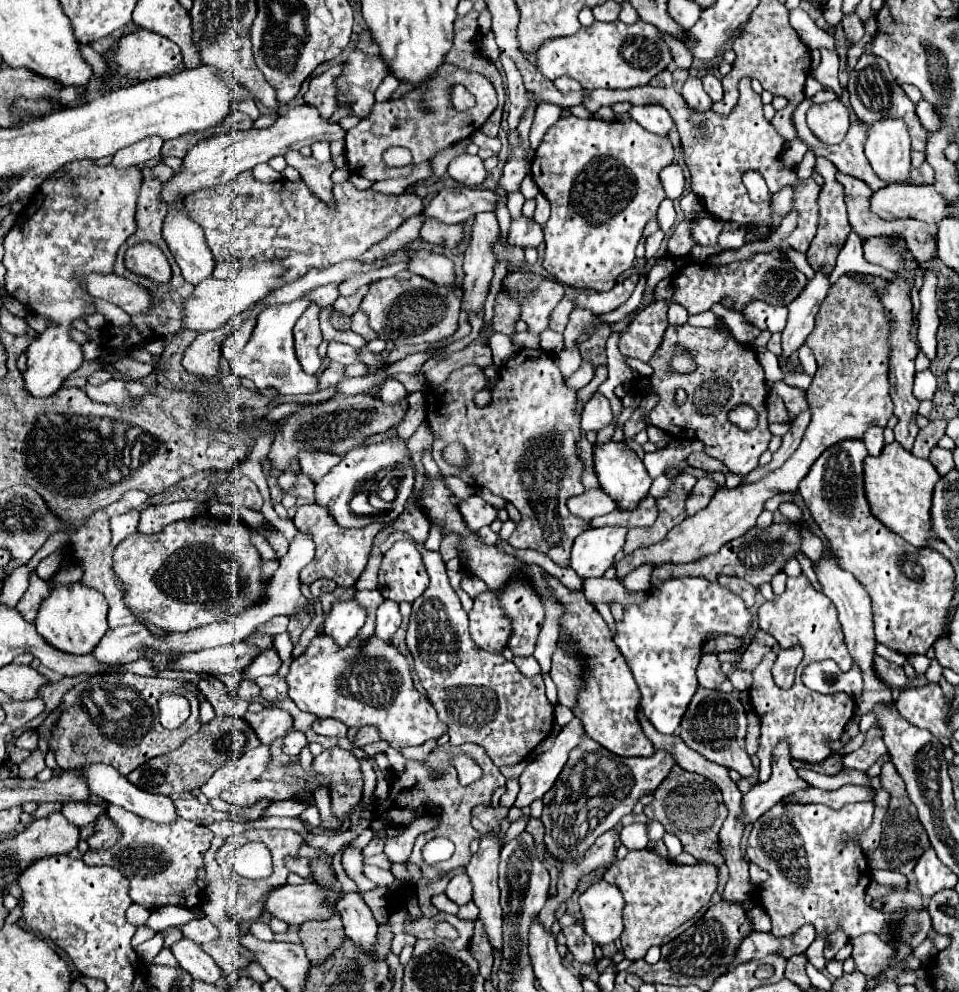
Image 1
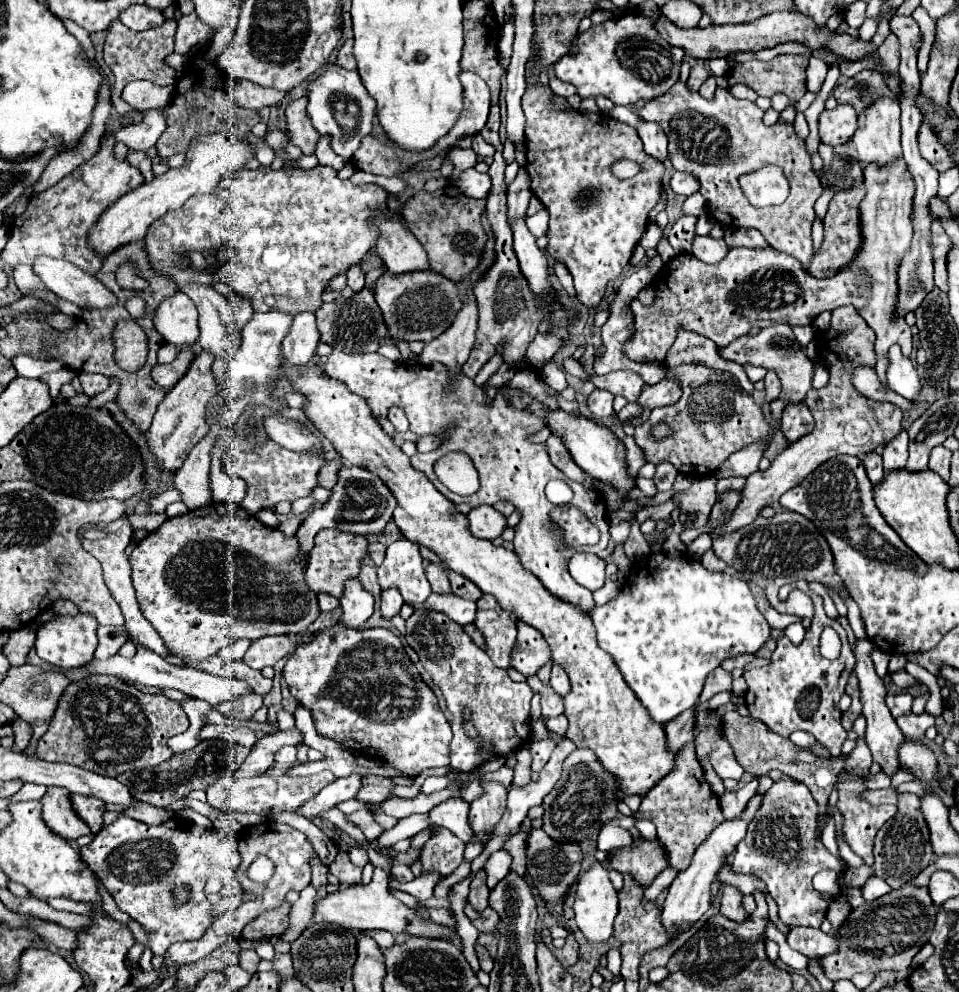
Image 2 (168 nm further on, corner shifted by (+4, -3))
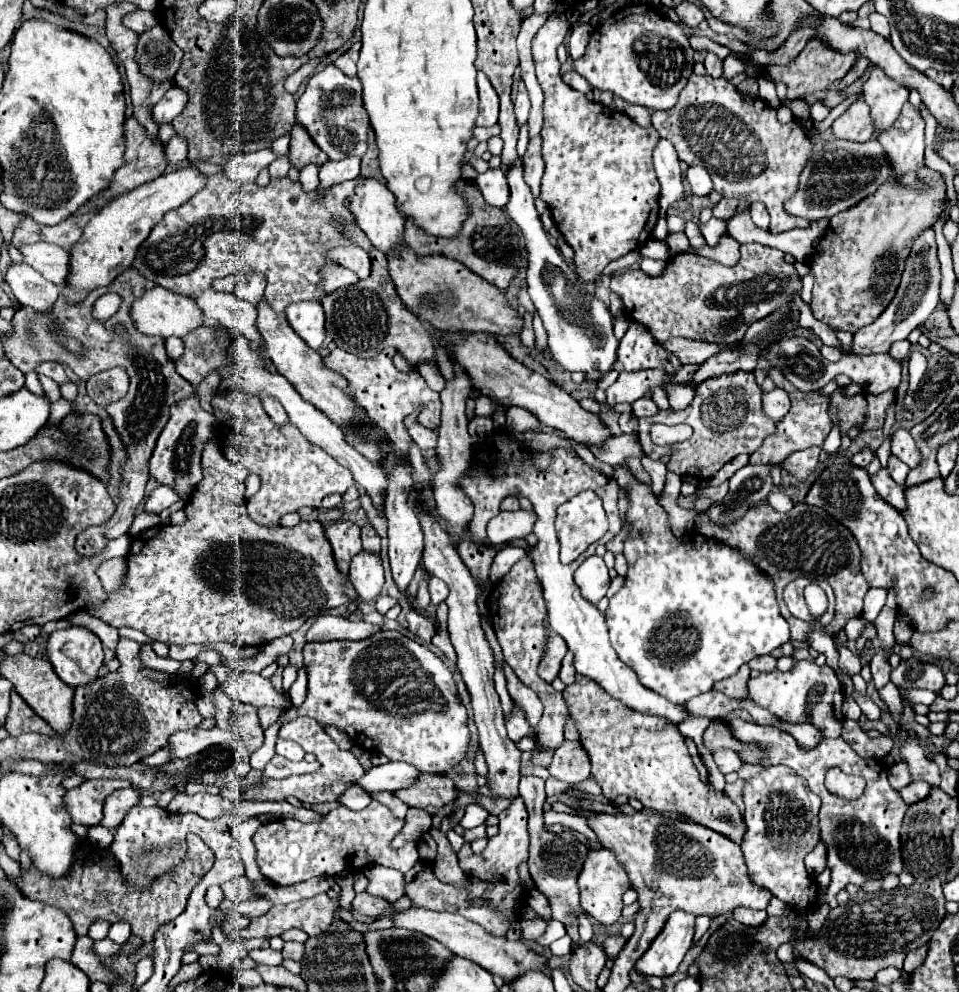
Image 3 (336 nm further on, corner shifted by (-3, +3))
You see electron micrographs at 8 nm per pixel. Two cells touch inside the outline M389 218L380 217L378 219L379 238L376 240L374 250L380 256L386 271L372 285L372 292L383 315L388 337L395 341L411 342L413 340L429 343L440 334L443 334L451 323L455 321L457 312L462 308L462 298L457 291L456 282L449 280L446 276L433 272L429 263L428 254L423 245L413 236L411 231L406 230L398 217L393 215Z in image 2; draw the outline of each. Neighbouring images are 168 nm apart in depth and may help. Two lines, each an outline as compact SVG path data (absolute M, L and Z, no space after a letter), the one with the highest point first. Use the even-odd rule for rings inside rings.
M398 217L378 219L379 238L376 240L374 250L380 256L386 271L399 273L427 271L431 269L428 254L423 245L406 230Z
M432 269L409 271L402 275L385 271L373 283L372 292L383 315L388 337L408 343L413 340L429 343L443 334L455 321L464 303L455 283Z

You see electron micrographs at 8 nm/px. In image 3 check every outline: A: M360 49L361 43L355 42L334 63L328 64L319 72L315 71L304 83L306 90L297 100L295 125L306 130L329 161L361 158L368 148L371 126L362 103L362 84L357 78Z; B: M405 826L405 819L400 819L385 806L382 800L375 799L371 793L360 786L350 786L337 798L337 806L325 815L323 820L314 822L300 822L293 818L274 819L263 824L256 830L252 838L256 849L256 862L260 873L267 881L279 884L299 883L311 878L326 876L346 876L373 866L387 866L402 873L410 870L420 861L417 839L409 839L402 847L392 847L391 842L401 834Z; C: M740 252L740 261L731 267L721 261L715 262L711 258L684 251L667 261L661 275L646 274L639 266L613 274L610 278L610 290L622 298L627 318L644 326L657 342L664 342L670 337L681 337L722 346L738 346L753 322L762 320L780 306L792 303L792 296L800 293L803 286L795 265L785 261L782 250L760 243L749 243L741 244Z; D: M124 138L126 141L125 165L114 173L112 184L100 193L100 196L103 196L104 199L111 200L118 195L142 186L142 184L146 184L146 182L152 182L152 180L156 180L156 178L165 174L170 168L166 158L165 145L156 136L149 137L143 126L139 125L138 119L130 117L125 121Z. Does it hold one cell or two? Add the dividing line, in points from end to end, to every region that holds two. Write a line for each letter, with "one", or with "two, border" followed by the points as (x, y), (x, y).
A: two, border (332, 63), (348, 76), (356, 77)
B: two, border (375, 799), (362, 809), (352, 811), (344, 805), (337, 805)
C: one
D: one

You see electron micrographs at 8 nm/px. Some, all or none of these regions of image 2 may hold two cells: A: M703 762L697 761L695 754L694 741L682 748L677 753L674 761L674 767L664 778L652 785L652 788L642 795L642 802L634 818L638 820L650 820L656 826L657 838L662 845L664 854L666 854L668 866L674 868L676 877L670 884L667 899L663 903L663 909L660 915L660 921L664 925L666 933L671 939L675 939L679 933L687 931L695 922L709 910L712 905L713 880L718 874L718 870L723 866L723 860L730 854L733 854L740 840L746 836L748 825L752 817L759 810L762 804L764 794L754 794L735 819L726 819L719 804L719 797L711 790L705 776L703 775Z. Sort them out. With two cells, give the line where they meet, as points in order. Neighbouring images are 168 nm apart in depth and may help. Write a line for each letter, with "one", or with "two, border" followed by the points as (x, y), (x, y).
A: two, border (726, 819), (723, 819), (694, 850), (689, 864), (676, 872)

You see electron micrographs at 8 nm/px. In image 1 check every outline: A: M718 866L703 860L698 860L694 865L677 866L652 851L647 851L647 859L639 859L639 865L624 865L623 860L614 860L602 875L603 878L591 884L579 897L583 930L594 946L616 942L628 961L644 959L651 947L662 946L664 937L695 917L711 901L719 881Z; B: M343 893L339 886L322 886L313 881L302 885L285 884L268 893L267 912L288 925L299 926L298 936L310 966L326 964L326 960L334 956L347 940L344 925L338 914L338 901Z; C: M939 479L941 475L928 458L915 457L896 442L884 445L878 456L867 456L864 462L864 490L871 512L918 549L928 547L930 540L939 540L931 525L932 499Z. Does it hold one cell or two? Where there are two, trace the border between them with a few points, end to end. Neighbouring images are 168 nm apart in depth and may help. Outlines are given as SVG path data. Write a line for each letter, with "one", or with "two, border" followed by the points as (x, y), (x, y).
A: two, border (602, 878), (618, 889), (625, 903), (623, 907), (623, 930), (619, 936), (618, 943)
B: two, border (337, 914), (322, 920), (307, 920), (299, 926)
C: one

